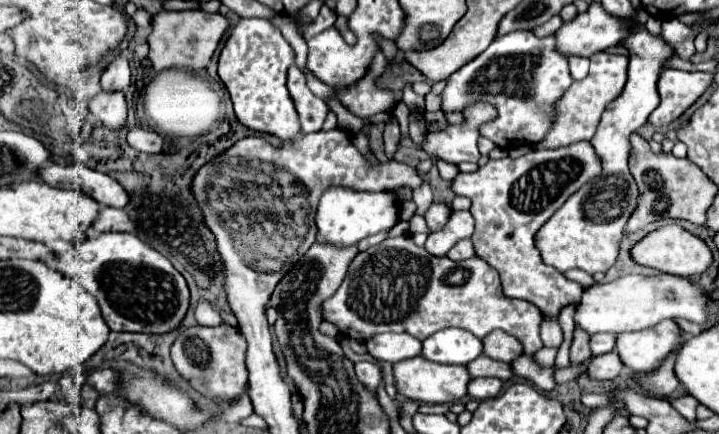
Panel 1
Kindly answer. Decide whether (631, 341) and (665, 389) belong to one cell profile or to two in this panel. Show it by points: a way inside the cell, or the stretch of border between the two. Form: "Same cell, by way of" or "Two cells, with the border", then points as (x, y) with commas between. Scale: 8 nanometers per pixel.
Two cells, with the border (640, 373), (652, 373), (652, 370), (656, 370), (656, 368), (660, 366), (660, 364), (664, 361), (664, 358), (667, 358), (675, 349), (678, 348)

